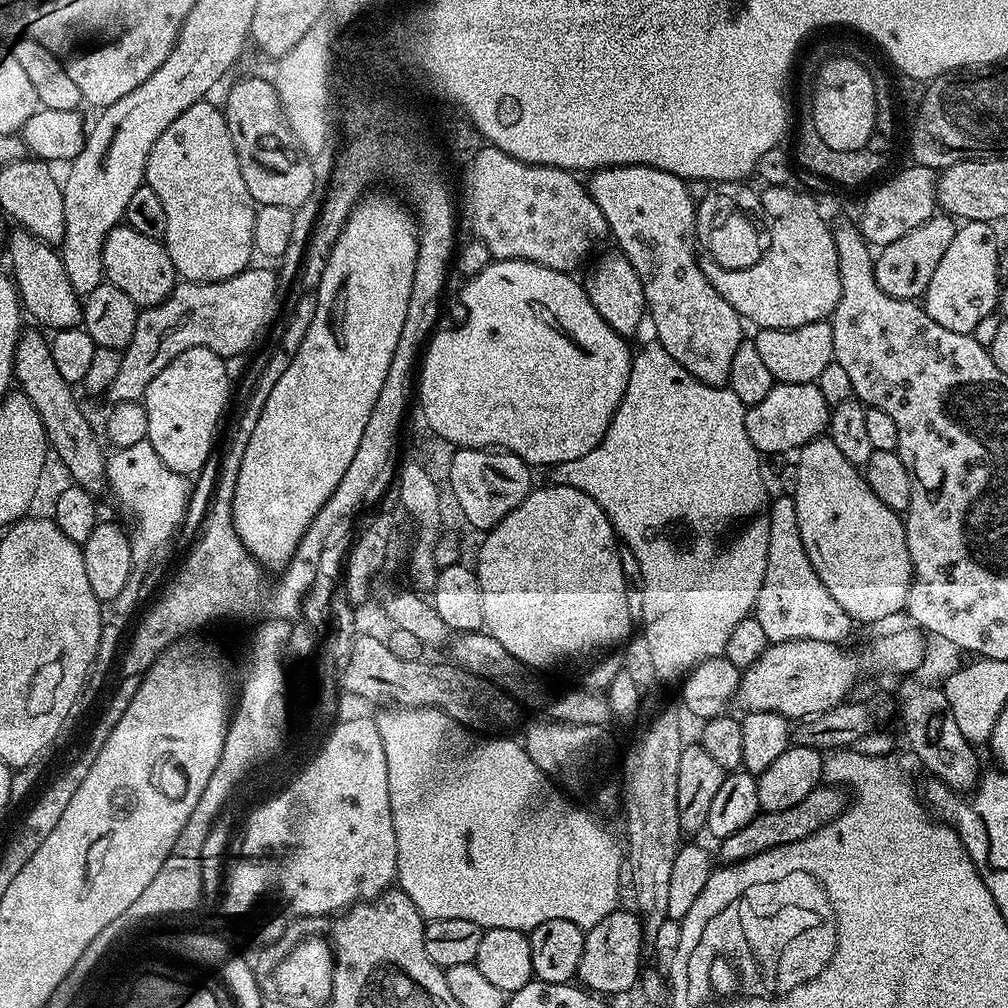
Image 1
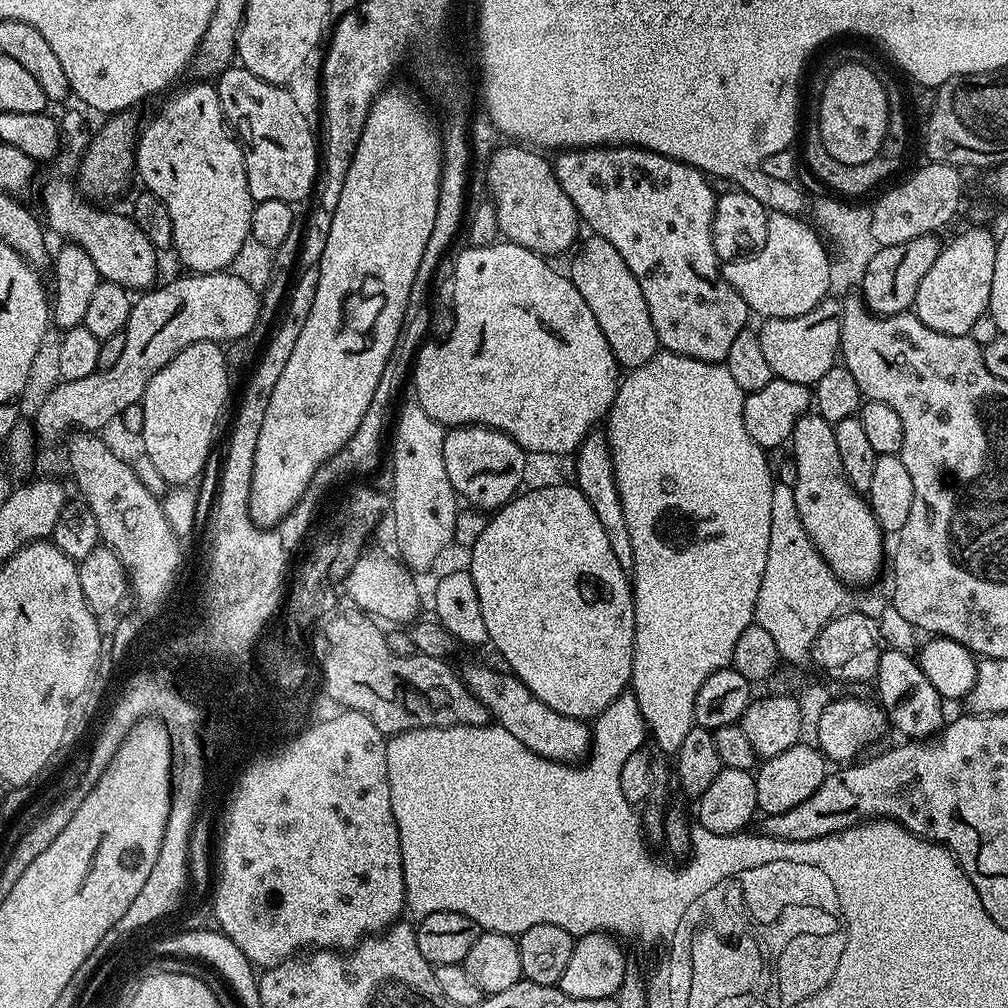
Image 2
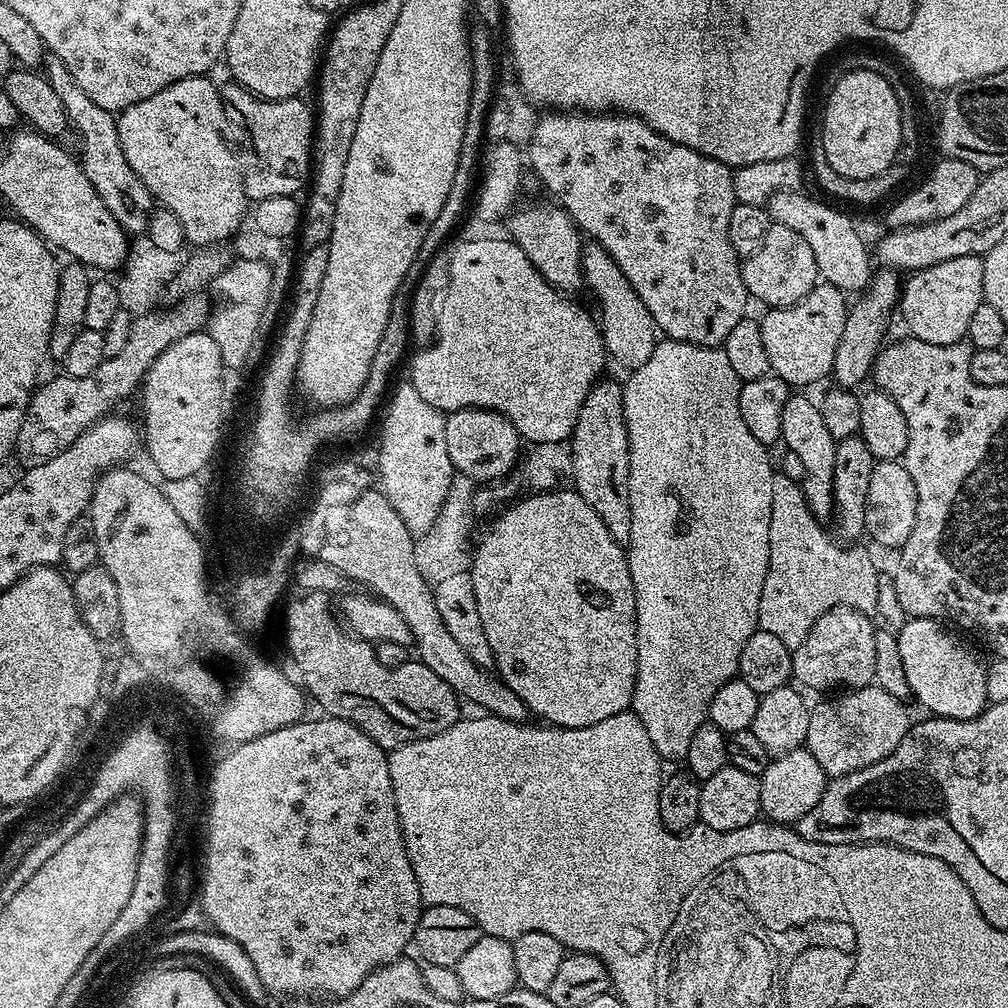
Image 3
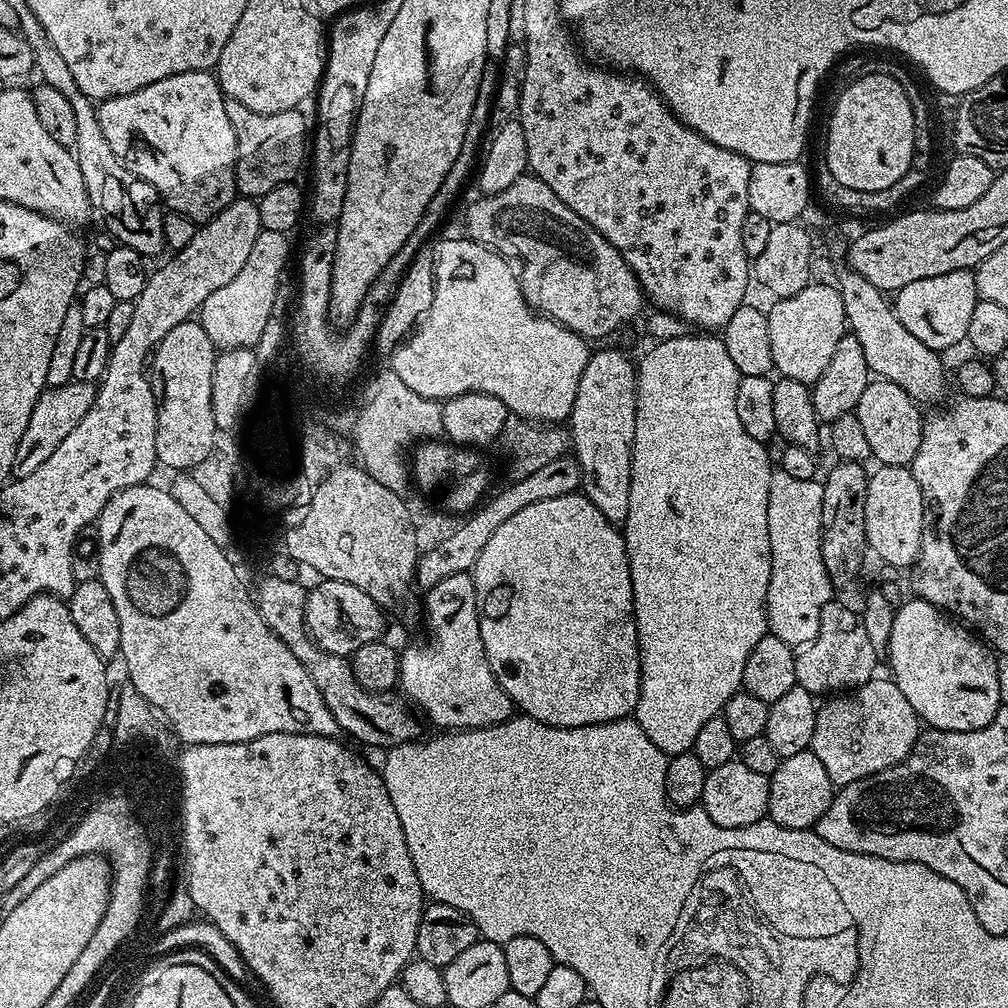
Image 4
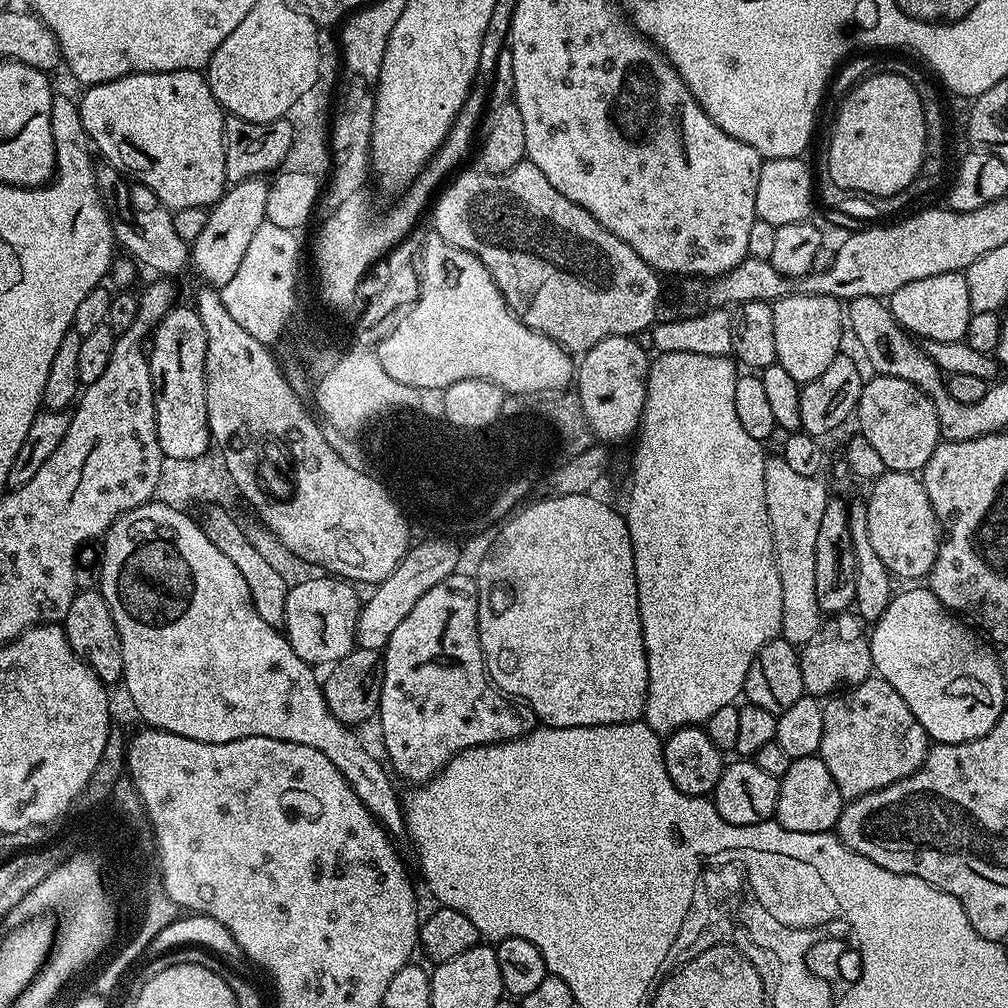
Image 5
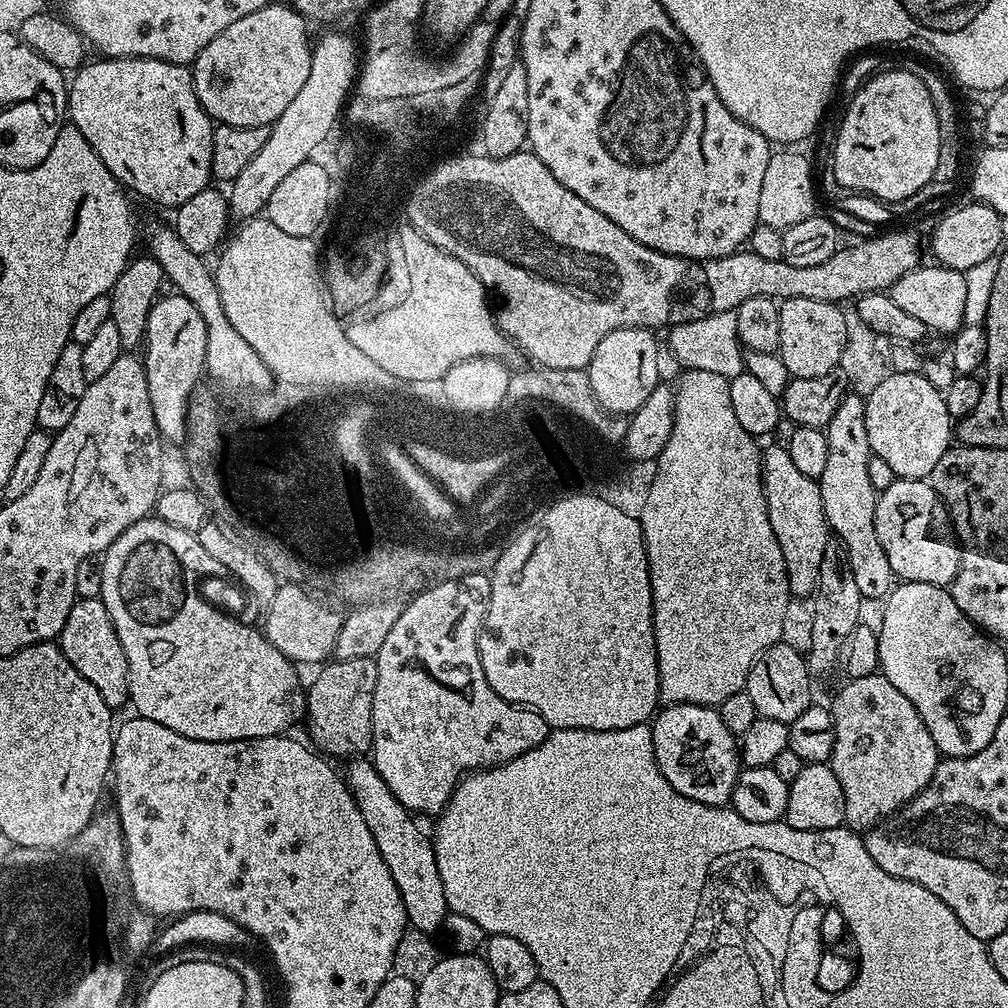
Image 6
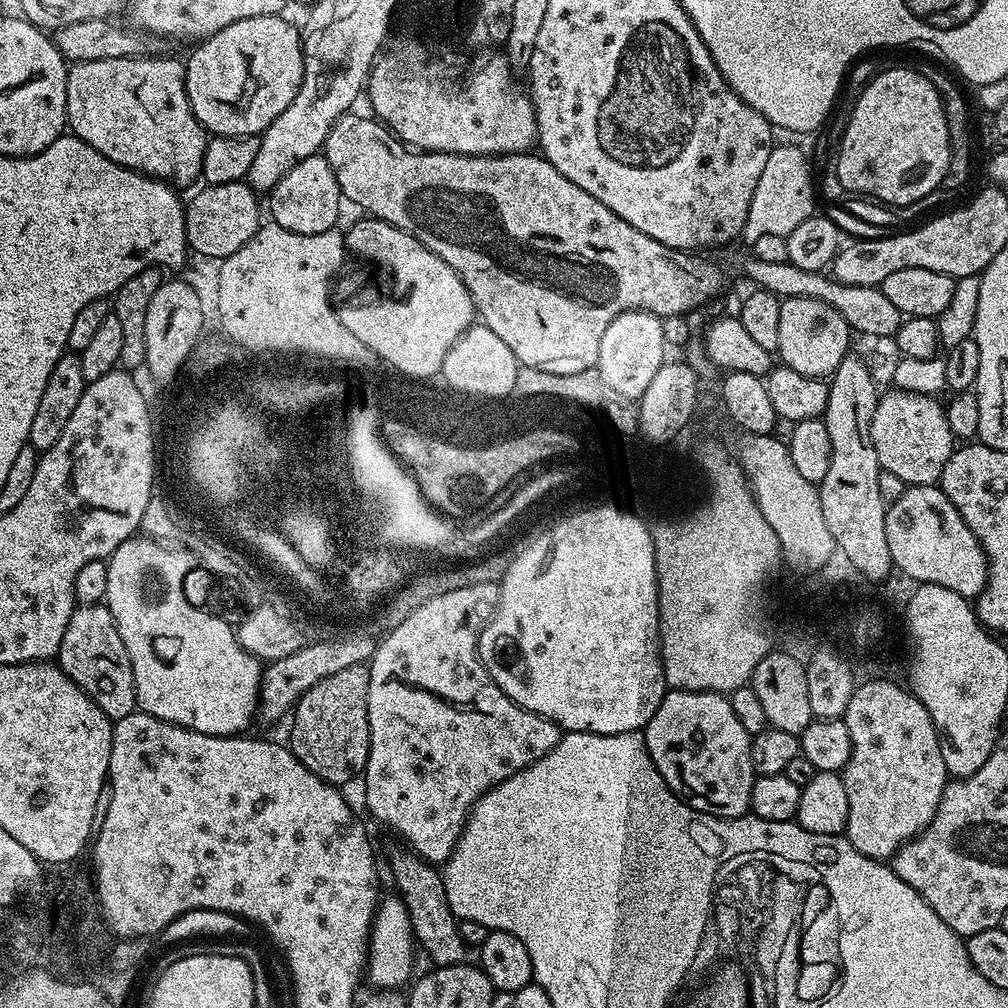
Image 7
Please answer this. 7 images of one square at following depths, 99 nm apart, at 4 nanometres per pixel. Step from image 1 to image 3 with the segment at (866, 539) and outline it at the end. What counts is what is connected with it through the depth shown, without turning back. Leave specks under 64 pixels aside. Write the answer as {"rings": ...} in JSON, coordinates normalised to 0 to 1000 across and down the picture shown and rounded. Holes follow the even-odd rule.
{"rings":[[[802,391],[783,392],[780,403],[776,407],[774,437],[781,447],[792,450],[792,454],[796,454],[798,493],[804,506],[814,518],[817,518],[820,517],[820,512],[822,515],[827,508],[825,503],[825,475],[827,474],[827,446],[830,437],[823,431],[823,427],[819,427],[819,419],[815,419],[813,400],[798,392]]]}

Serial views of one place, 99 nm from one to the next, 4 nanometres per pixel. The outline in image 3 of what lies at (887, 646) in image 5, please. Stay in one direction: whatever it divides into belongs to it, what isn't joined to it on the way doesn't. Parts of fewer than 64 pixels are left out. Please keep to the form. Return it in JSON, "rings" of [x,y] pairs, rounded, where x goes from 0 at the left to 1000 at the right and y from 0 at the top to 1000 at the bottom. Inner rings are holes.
{"rings":[[[901,613],[896,617],[898,619],[891,623],[891,646],[895,648],[899,677],[905,685],[907,694],[915,701],[922,702],[926,711],[961,714],[975,706],[981,697],[978,685],[980,664],[977,656],[972,656],[971,649],[966,644],[959,643],[951,635],[953,632],[932,615]]]}

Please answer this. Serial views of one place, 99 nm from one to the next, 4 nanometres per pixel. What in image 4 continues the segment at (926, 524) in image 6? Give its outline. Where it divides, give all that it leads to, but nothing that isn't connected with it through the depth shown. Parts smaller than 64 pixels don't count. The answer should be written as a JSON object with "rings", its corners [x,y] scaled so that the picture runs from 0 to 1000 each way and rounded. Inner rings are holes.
{"rings":[[[870,463],[862,471],[859,482],[859,534],[861,544],[877,560],[885,563],[904,564],[913,553],[917,529],[917,495],[904,463]]]}

